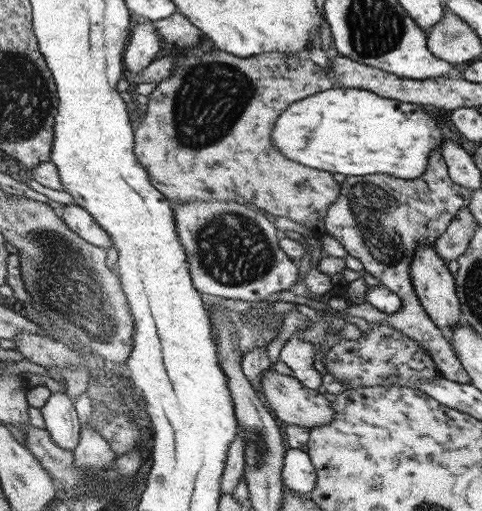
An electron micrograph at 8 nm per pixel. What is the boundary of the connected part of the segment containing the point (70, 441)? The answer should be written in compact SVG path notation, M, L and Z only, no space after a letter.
M52 393L46 405L42 408L47 428L52 433L58 446L66 450L76 450L80 446L82 420L74 406L70 394Z

